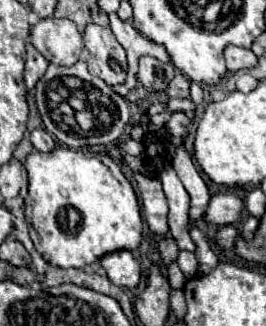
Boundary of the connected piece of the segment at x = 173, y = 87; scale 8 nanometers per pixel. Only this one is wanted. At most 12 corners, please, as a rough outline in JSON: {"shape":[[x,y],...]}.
{"shape":[[181,73],[165,91],[169,97],[189,97],[189,79]]}

